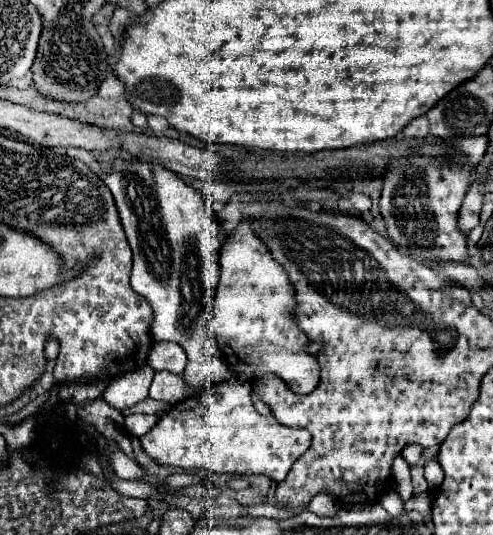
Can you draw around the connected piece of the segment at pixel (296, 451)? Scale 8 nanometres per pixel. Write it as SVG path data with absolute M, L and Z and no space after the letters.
M233 375L231 379L213 385L211 389L187 397L173 405L157 425L141 437L141 447L161 465L175 465L183 469L207 469L227 475L265 475L273 481L283 481L291 465L309 449L311 437L305 429L291 429L281 425L273 415L259 415L251 401L251 381Z

